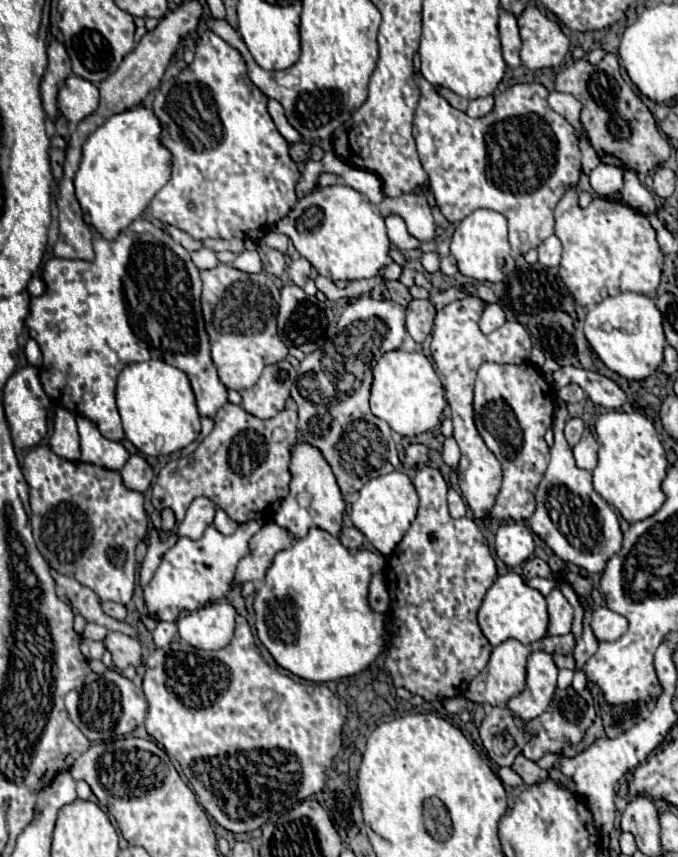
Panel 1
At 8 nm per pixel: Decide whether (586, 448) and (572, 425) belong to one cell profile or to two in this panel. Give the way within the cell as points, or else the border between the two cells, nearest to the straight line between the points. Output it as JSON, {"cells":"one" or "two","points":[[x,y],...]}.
{"cells":"two","points":[[573,447],[576,446],[578,442],[580,442],[585,428]]}

